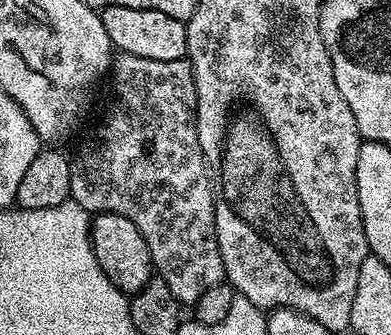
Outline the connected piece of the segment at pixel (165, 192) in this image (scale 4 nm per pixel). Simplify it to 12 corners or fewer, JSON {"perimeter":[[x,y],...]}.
{"perimeter":[[119,52],[70,199],[180,305],[224,283],[191,61]]}

